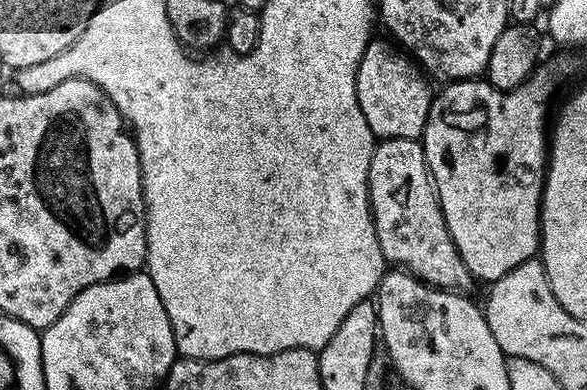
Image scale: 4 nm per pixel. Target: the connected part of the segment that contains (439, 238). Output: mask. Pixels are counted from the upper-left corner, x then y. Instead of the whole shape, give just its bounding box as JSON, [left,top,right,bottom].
[368,138,473,293]

